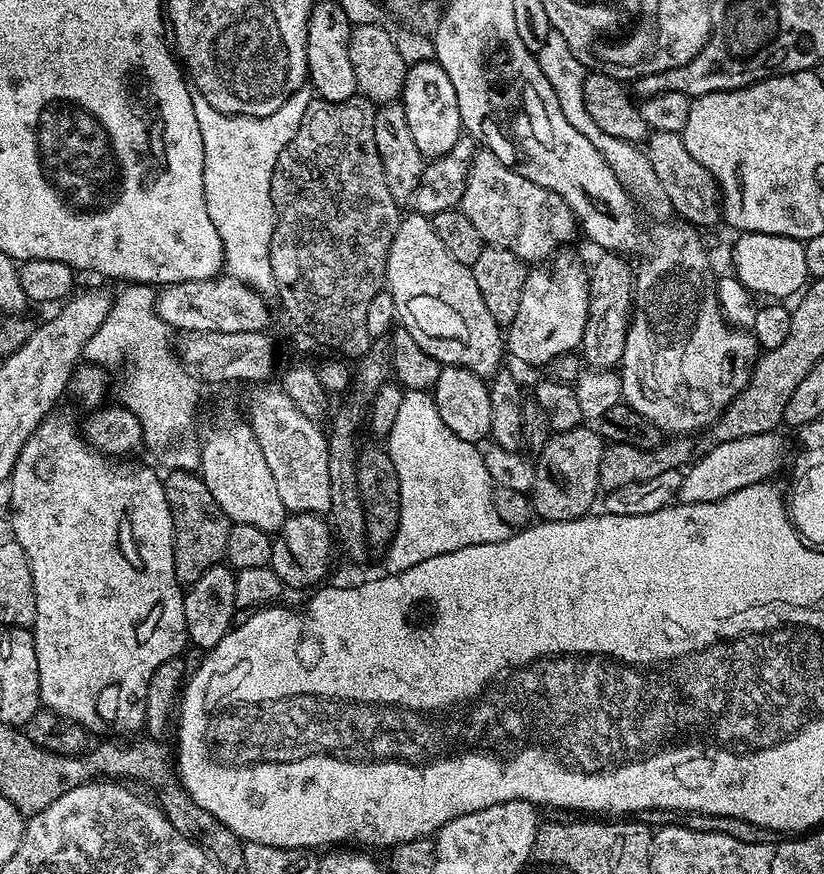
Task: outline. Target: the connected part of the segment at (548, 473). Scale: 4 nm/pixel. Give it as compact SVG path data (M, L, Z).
M581 426L565 432L553 432L548 437L546 446L541 448L535 457L536 473L534 474L534 486L530 493L532 511L541 521L550 520L576 520L579 516L589 515L592 503L597 503L602 489L598 478L598 466L602 466L602 454L606 447L606 441L595 427Z

